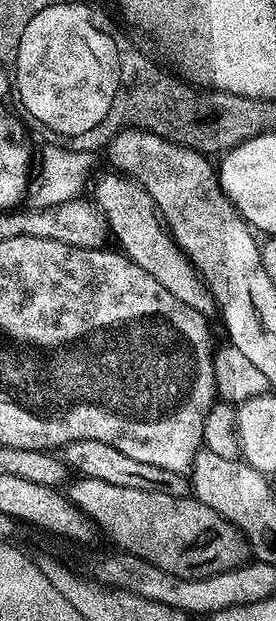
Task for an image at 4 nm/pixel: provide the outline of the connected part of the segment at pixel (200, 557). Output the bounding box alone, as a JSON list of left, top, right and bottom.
[66,476,252,579]

